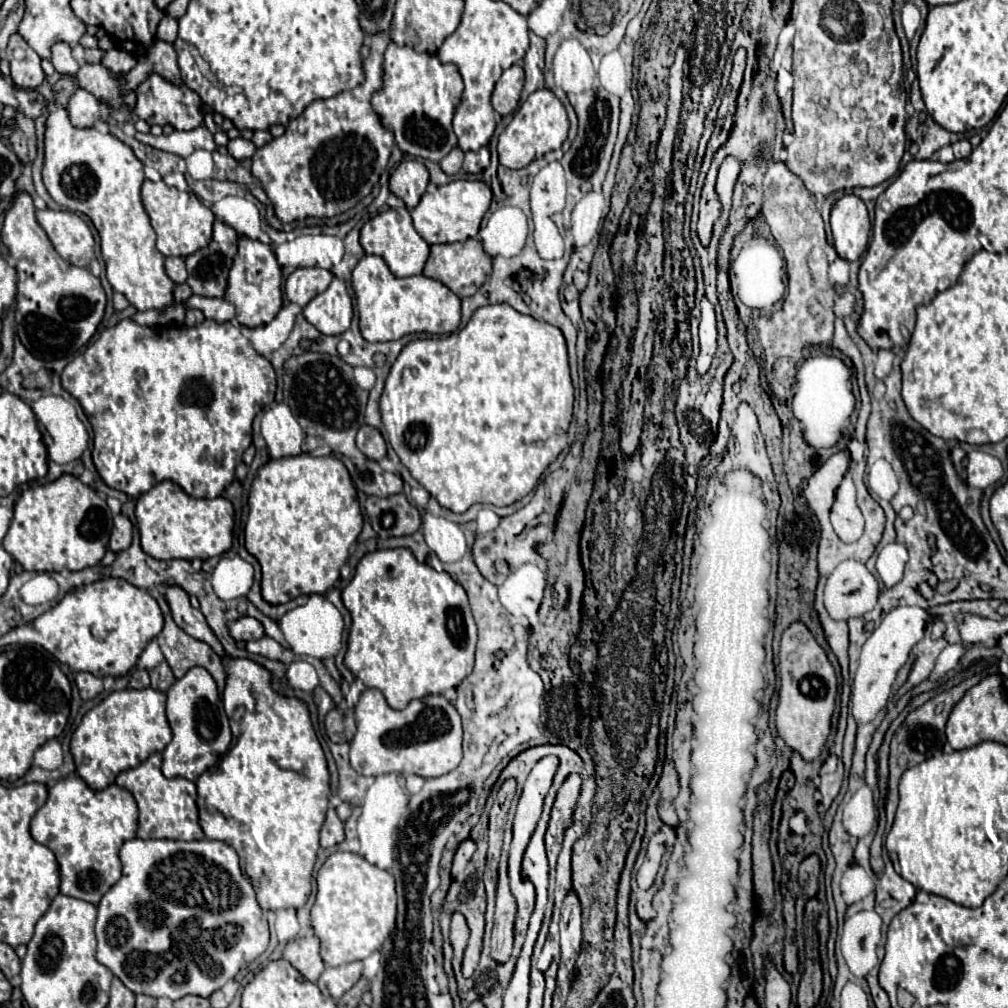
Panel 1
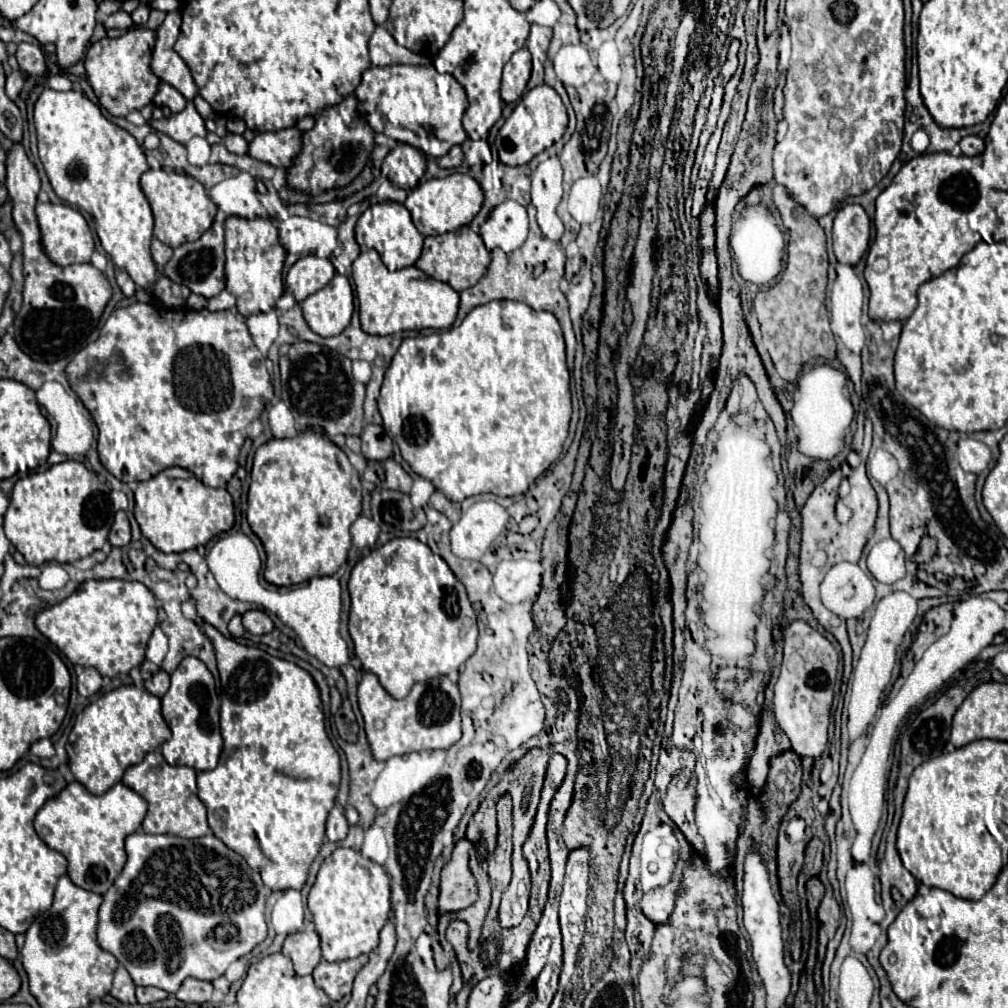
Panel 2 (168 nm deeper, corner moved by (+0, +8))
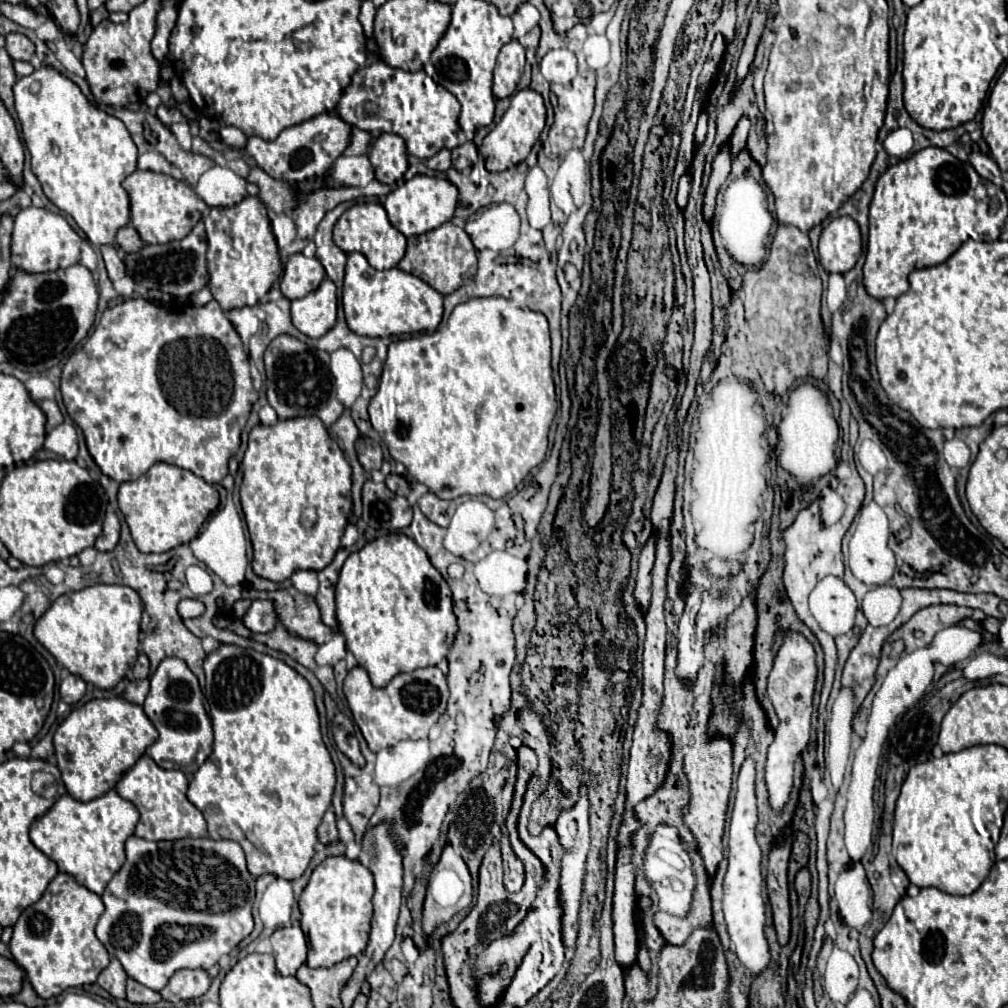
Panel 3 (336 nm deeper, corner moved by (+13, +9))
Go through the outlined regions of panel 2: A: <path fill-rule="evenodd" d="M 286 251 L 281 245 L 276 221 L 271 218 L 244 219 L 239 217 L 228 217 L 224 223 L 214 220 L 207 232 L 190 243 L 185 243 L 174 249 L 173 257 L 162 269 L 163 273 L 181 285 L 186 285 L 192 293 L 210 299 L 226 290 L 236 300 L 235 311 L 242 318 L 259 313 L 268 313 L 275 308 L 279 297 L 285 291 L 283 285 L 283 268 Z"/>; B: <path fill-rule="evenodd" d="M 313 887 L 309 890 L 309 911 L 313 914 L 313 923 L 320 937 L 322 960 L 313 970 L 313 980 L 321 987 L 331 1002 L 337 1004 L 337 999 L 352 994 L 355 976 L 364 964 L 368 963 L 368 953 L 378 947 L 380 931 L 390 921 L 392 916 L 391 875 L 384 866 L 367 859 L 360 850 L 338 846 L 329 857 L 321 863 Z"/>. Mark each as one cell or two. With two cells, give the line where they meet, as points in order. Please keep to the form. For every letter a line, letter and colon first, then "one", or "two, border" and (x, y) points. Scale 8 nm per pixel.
A: two, border (224, 223), (223, 251), (225, 261), (223, 279), (226, 289)
B: two, border (367, 954), (362, 953), (352, 958), (336, 961), (322, 960)

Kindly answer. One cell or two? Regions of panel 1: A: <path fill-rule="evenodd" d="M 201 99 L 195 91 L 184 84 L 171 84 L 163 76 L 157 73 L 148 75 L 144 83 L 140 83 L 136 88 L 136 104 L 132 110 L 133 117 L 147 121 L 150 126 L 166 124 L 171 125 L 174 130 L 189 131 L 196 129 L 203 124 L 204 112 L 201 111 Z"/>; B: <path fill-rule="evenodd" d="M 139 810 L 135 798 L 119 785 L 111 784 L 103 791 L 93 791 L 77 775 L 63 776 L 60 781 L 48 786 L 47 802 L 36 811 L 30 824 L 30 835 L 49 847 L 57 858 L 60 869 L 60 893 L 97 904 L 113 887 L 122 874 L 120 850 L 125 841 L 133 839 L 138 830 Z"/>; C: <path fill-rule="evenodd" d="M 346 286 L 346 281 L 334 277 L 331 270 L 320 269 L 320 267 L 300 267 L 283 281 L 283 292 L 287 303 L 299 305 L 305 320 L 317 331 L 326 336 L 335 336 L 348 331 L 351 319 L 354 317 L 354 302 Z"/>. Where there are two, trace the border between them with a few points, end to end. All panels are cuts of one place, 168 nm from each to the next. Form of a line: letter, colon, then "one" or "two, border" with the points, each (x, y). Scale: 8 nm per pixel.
A: one
B: one
C: two, border (334, 278), (319, 292), (302, 308)

